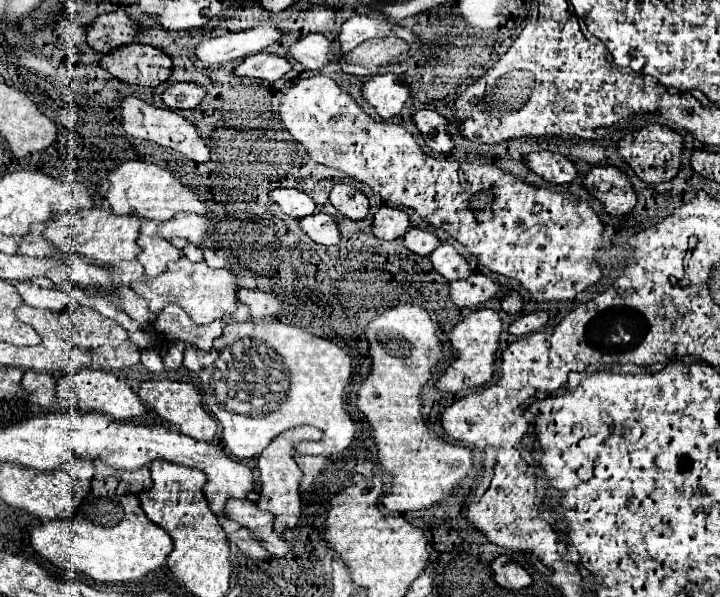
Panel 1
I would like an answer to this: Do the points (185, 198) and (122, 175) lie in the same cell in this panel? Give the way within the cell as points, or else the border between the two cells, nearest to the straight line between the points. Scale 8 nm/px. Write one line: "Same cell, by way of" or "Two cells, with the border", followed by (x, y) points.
Same cell, by way of (152, 193)

